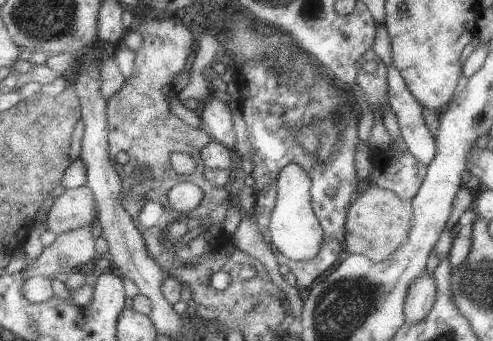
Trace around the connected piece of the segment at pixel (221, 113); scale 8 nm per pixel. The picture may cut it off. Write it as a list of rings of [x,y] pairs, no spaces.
[[[213,95],[208,97],[208,101],[198,112],[202,119],[202,127],[208,130],[214,139],[225,143],[230,149],[236,149],[238,137],[236,137],[236,125],[229,102]]]

